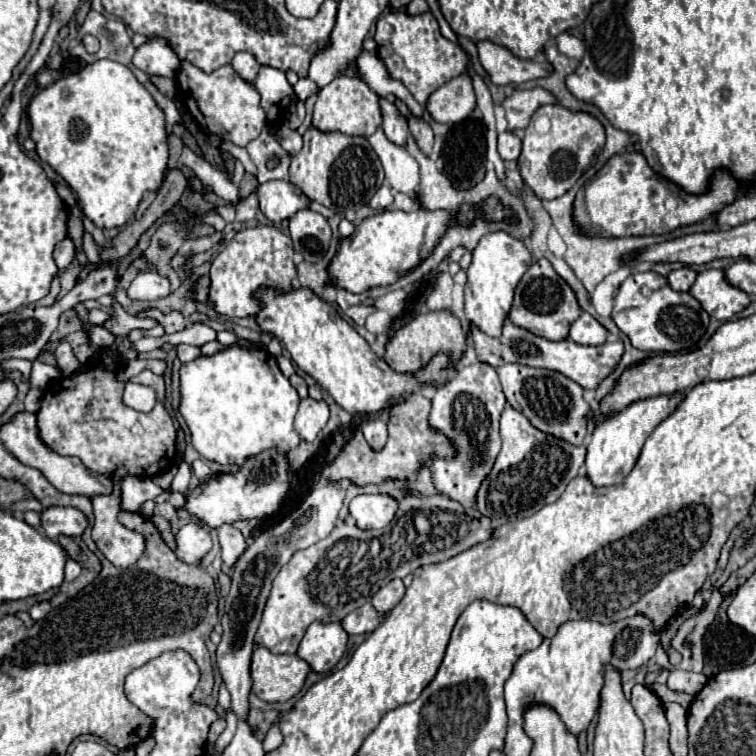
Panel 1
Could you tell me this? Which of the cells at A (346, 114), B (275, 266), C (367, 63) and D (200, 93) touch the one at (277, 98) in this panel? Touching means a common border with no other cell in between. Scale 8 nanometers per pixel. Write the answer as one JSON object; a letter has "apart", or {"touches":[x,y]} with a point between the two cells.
{"A":"apart","B":"apart","C":"apart","D":{"touches":[260,100]}}

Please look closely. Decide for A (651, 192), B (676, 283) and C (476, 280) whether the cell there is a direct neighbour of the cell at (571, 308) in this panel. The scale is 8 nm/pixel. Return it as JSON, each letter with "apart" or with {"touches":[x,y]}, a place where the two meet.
{"A":"apart","B":"apart","C":{"touches":[515,287]}}

